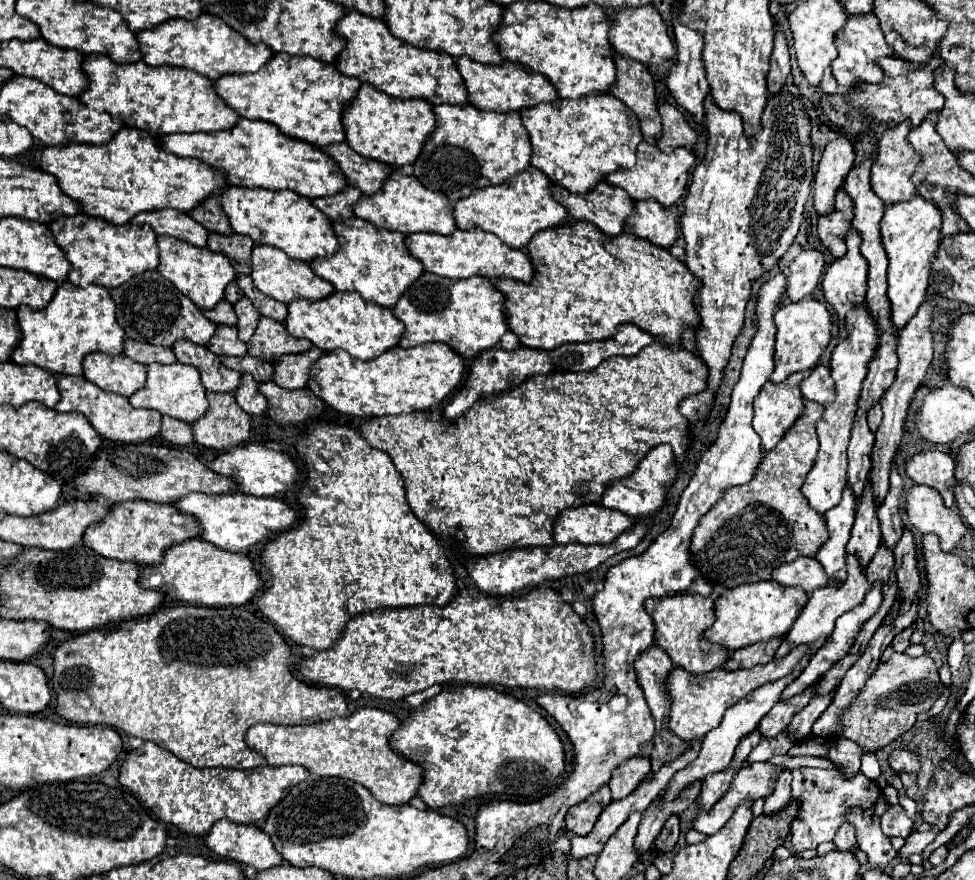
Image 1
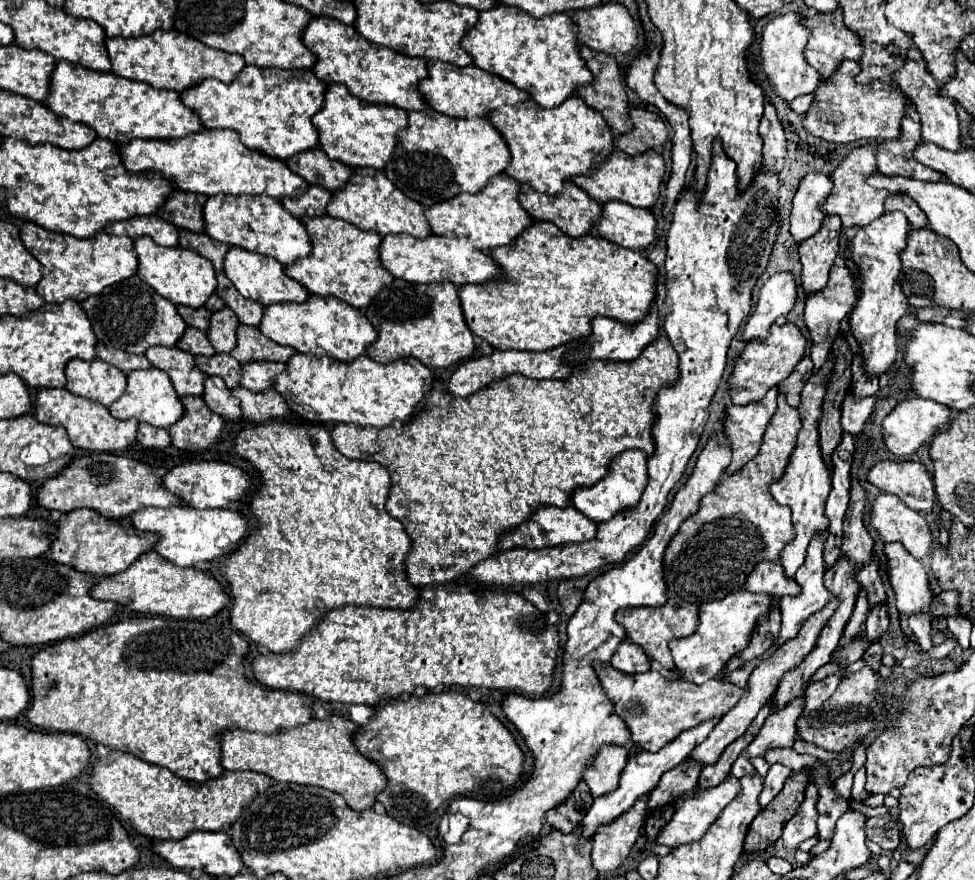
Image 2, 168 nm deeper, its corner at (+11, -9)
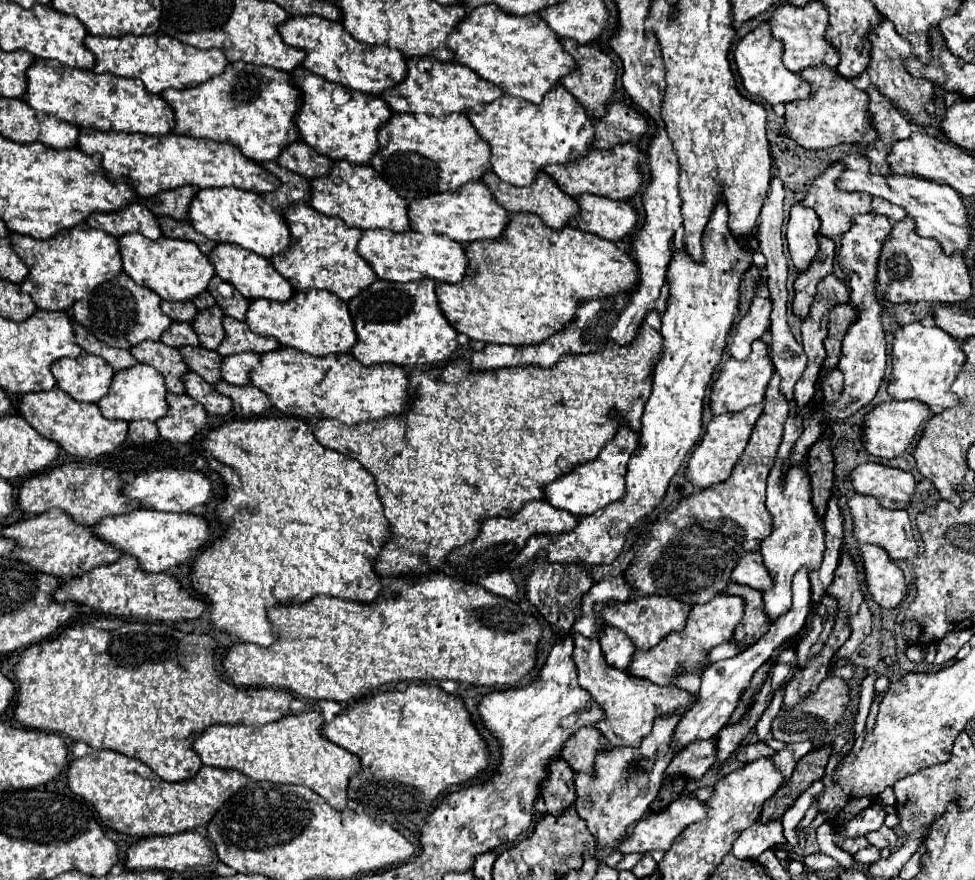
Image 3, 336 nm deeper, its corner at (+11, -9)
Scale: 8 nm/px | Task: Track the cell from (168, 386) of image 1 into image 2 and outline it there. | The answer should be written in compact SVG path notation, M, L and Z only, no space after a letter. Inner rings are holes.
M156 367L144 369L144 371L130 371L126 373L126 391L122 393L122 397L118 401L114 401L108 409L112 413L112 417L116 419L136 419L142 423L154 425L168 429L182 417L182 405L180 405L180 397L176 395L176 391L172 389L172 383L168 381L168 375Z

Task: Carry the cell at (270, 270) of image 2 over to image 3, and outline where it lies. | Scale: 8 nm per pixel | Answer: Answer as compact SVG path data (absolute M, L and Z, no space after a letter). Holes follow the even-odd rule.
M220 243L216 249L208 255L210 263L216 269L216 275L220 275L224 281L230 281L246 299L274 299L274 301L288 301L278 297L292 297L292 285L272 267L272 263L266 257L260 257L258 253L252 253L248 249L242 249L238 245Z

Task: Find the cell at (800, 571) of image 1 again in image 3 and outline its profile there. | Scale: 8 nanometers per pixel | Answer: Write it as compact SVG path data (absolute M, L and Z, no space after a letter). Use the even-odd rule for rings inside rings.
M750 551L740 557L736 569L732 571L732 581L754 587L758 591L772 589L772 575L768 569L764 569L764 561L758 551Z

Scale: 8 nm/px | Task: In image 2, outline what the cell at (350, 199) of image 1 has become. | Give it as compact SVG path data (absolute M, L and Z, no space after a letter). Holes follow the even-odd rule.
M312 185L306 193L302 193L300 197L294 197L294 199L280 199L280 203L298 219L304 219L304 217L318 217L318 215L324 215L326 213L326 205L328 201L332 199L332 191L328 189L320 189L316 185Z

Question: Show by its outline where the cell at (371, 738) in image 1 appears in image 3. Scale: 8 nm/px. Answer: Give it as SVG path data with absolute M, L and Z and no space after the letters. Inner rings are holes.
M318 711L292 713L262 727L212 725L194 741L194 751L200 755L204 765L236 769L256 781L304 785L322 795L334 809L346 809L348 781L360 771L360 761L354 753L328 741L322 727L324 717Z

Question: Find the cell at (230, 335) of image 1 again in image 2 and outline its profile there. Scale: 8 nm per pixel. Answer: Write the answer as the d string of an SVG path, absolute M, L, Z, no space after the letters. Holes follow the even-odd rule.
M188 327L184 331L184 335L178 339L176 347L180 347L186 353L192 353L192 355L206 355L206 357L210 357L212 353L216 353L212 349L212 345L208 343L206 333L198 331L198 329L192 329L192 327Z

